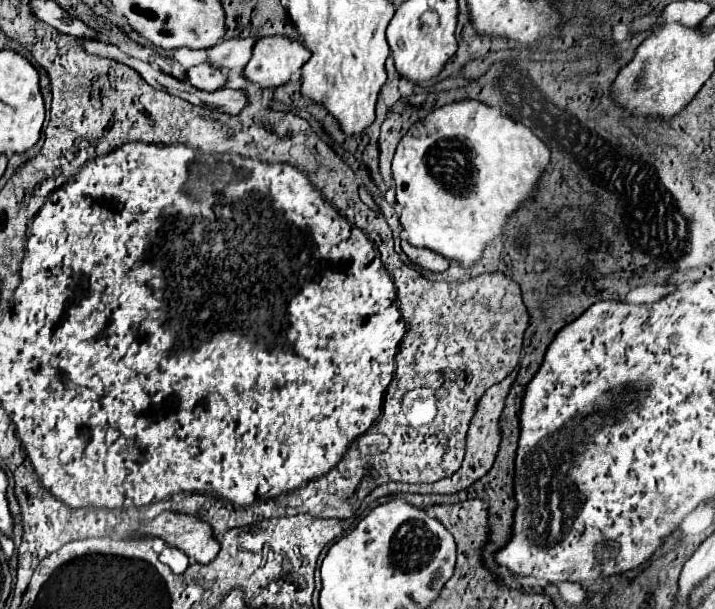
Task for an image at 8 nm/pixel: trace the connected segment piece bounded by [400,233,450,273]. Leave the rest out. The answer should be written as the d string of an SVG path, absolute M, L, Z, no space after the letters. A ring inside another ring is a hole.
M402 233L400 237L402 237L402 251L408 255L408 259L410 259L412 263L420 265L422 269L434 271L434 273L442 273L442 271L448 269L450 261L448 261L446 257L442 257L442 255L430 251L430 249L422 249L422 247L414 247L414 245L410 245L404 233Z

